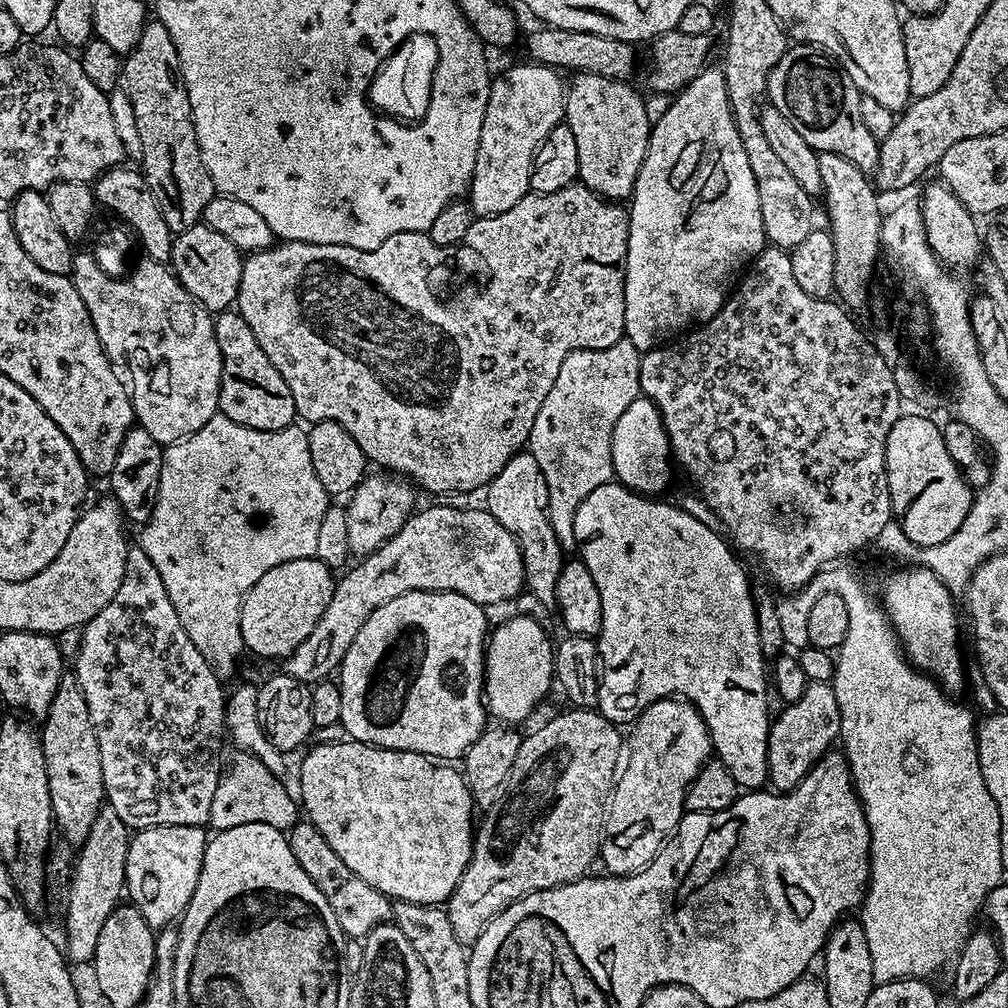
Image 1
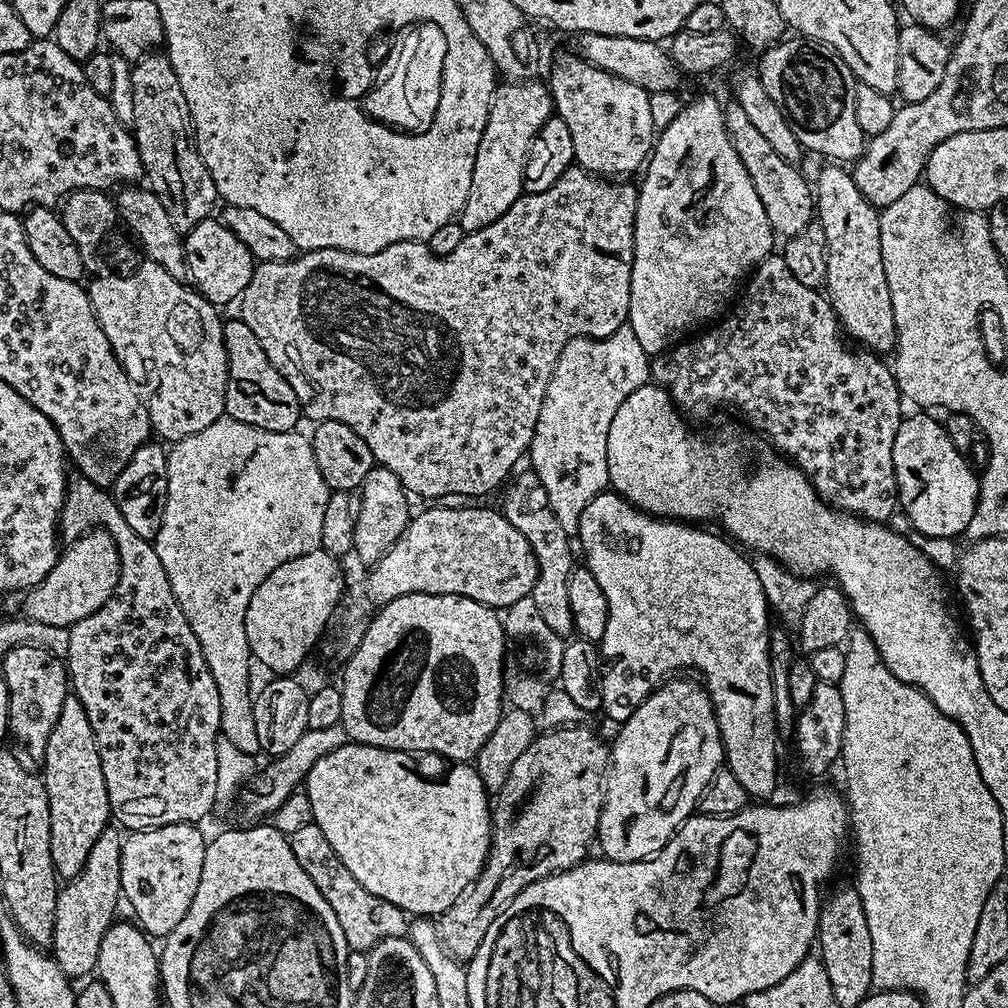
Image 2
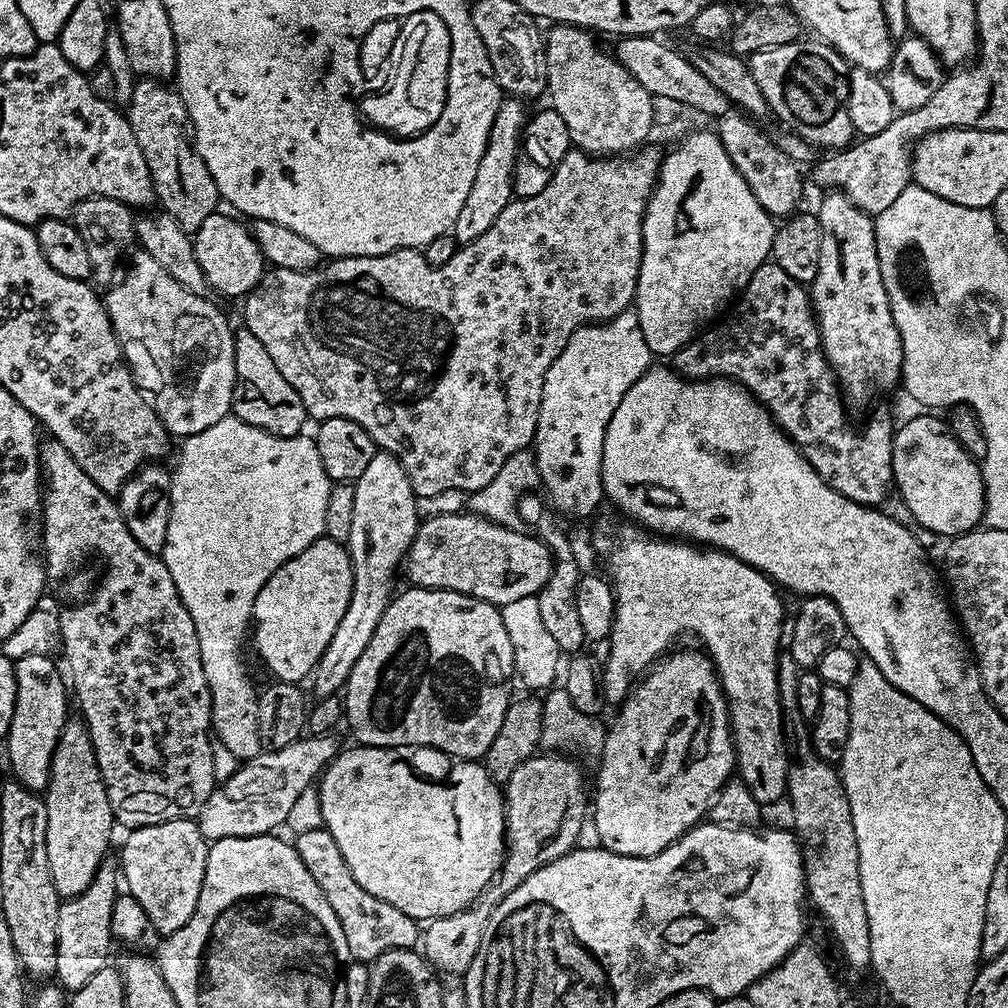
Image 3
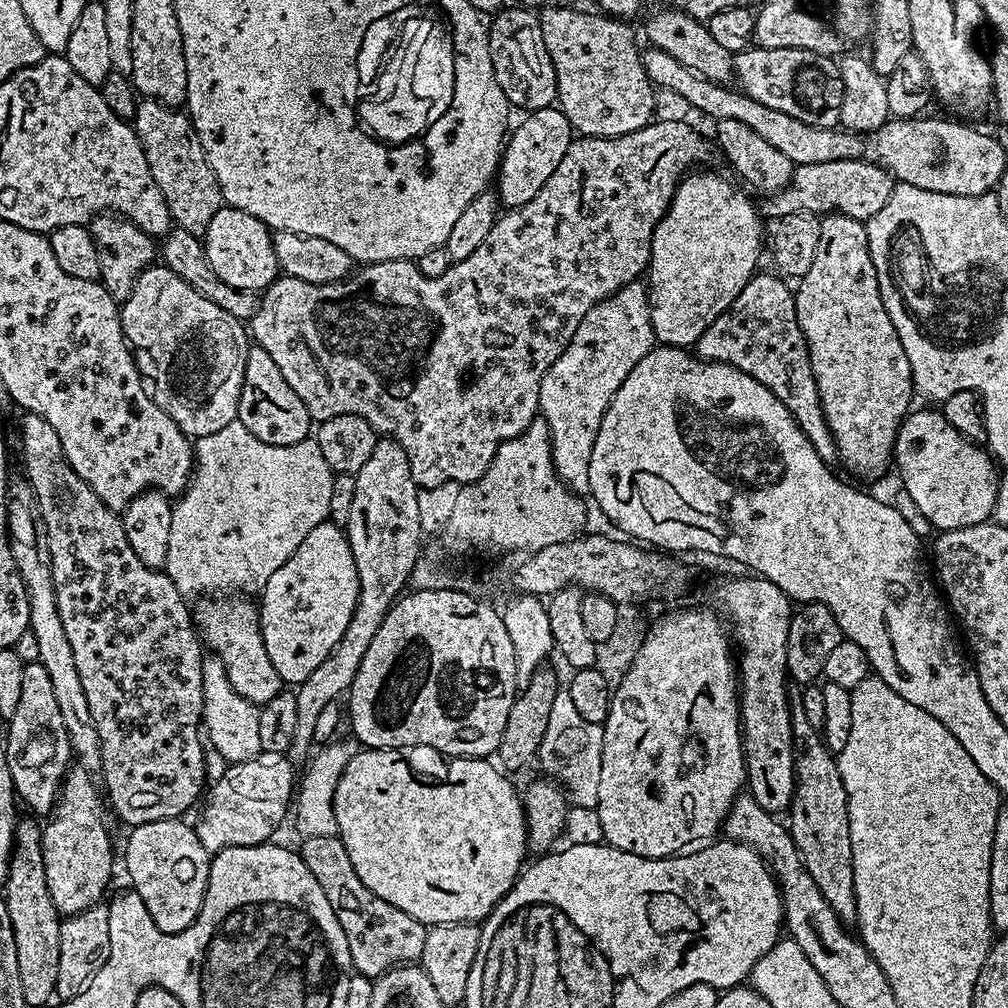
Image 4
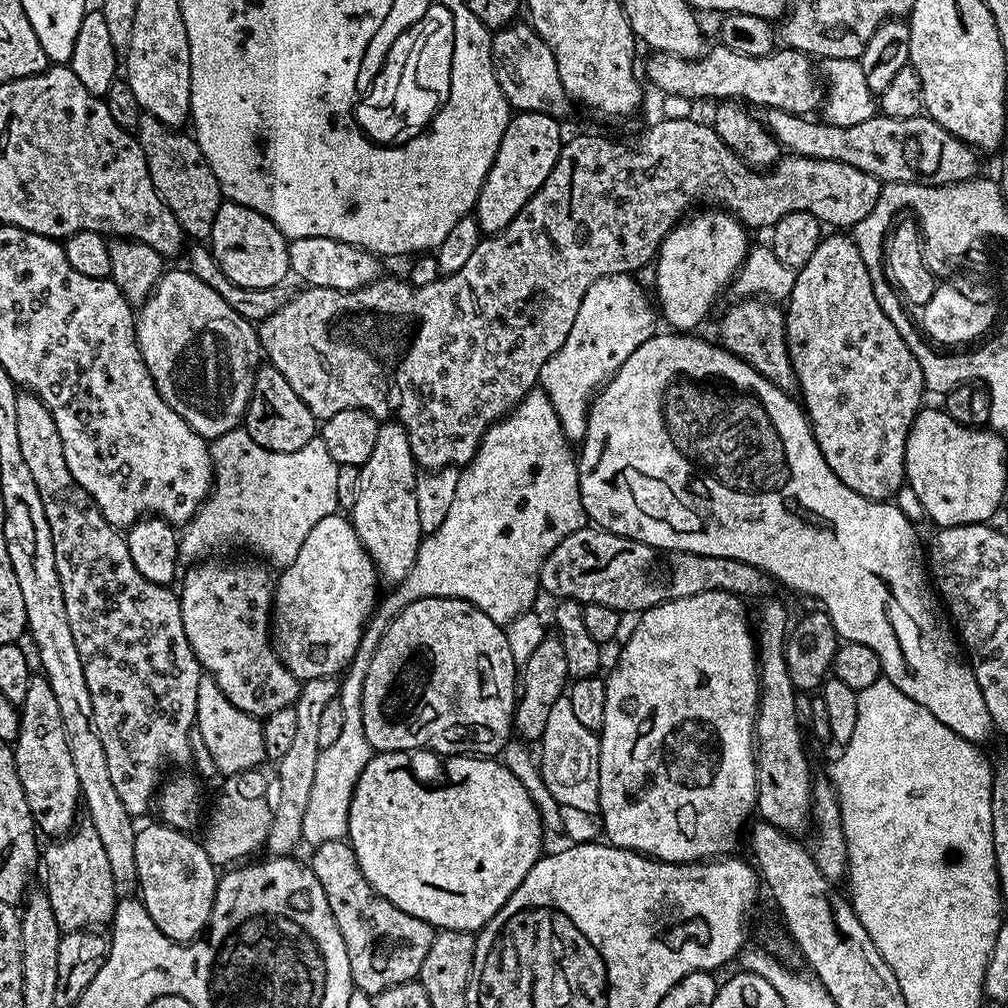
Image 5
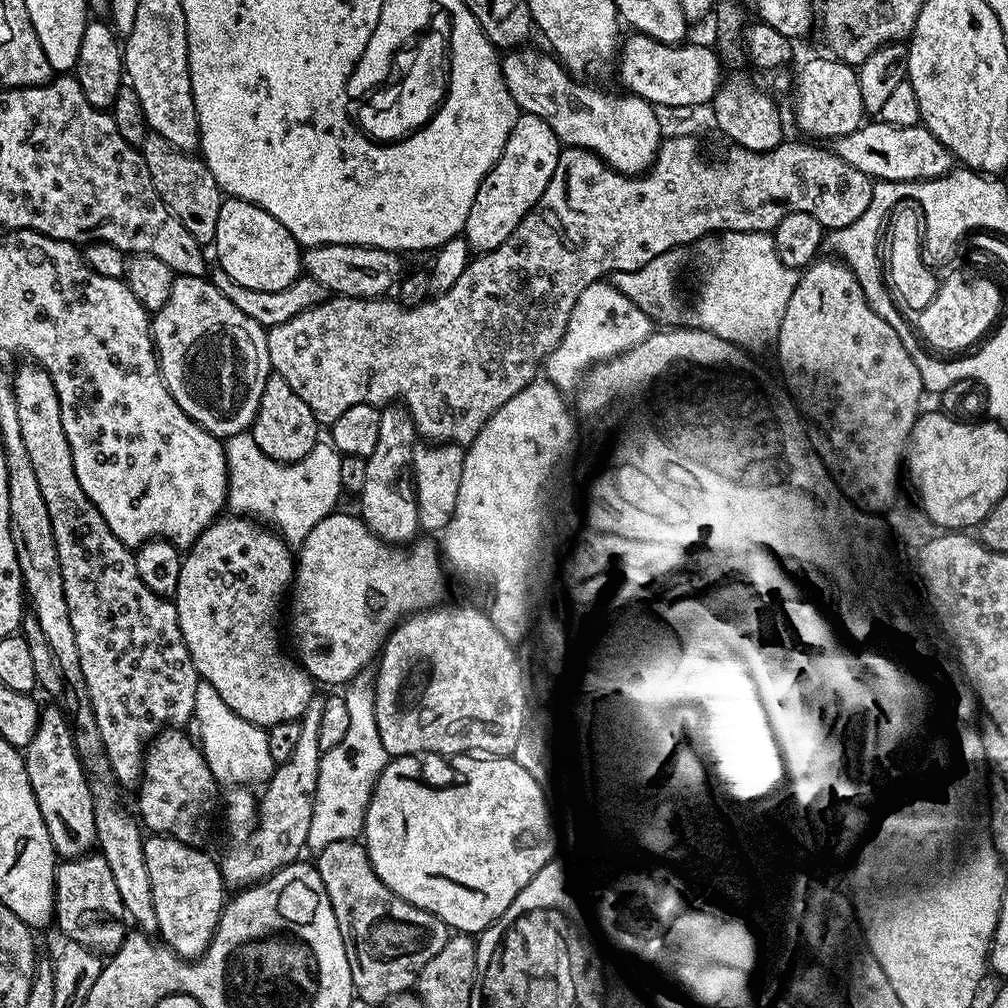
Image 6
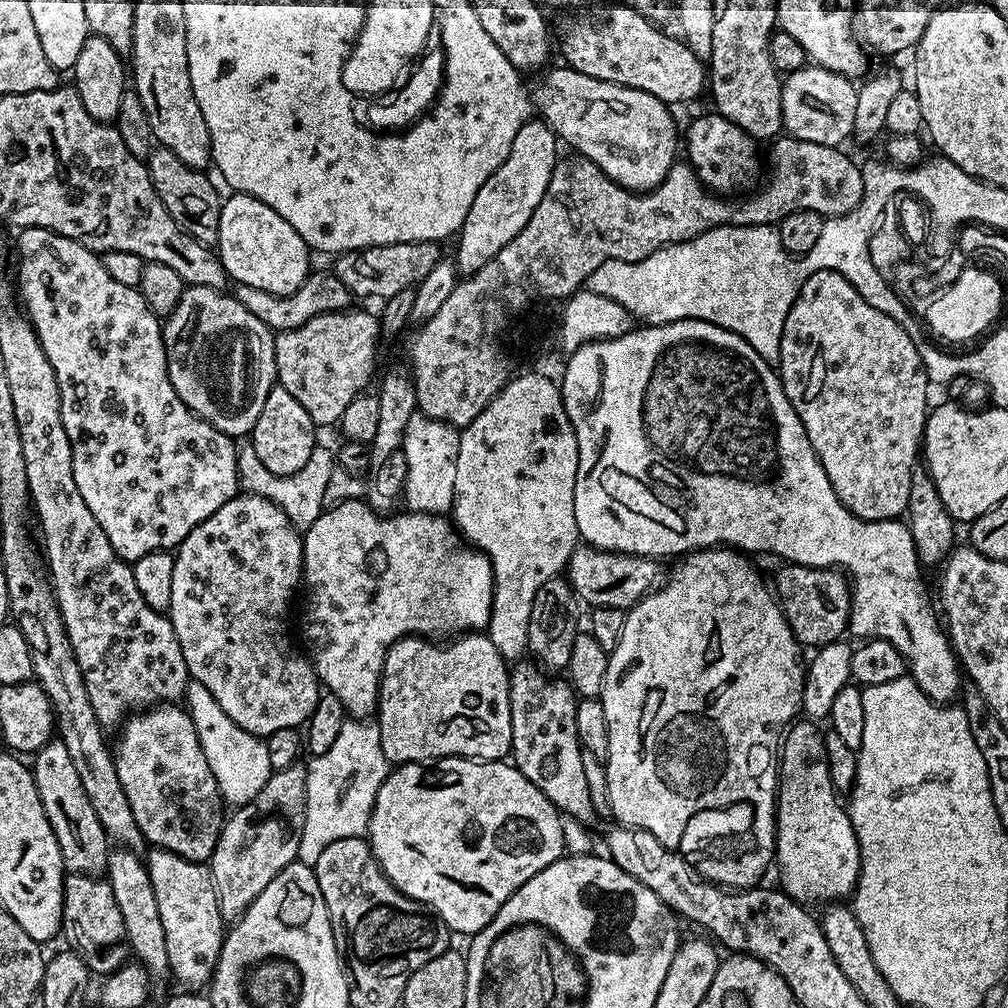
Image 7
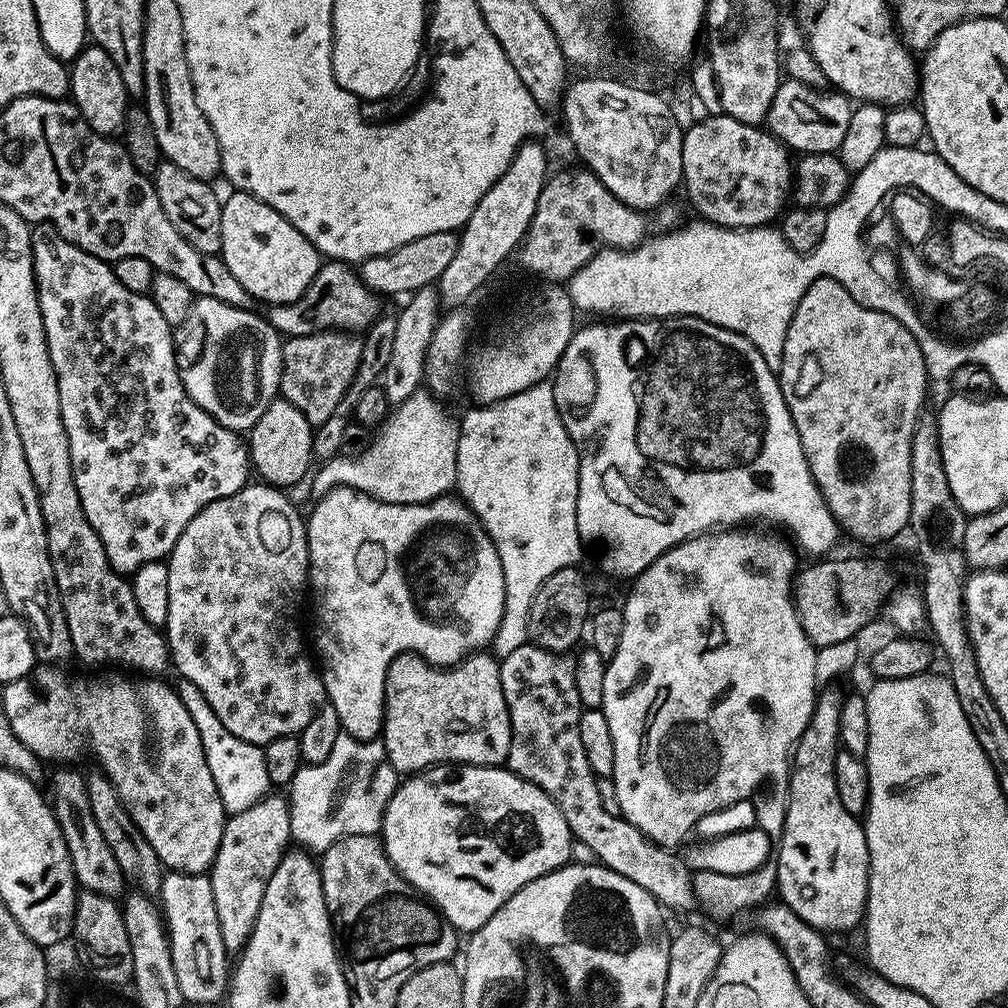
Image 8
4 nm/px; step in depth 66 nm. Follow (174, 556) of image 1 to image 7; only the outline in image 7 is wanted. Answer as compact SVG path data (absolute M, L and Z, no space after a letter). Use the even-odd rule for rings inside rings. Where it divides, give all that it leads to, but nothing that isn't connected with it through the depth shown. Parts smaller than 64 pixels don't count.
M244 446L236 453L238 470L240 471L240 488L245 493L261 496L270 502L274 502L286 514L286 518L297 530L307 530L308 527L319 518L320 513L325 511L326 505L324 495L326 494L326 482L330 482L330 474L334 471L333 449L318 446L310 454L310 459L298 474L289 476L279 476L270 474L266 466L262 466L262 461L258 459L258 454L250 446ZM189 679L182 700L189 718L194 722L202 754L206 754L206 766L210 766L210 774L214 774L221 801L225 805L239 806L253 800L273 774L264 740L242 730L242 726L238 726L234 718L230 718L230 714L214 702L214 694L210 694L202 682Z

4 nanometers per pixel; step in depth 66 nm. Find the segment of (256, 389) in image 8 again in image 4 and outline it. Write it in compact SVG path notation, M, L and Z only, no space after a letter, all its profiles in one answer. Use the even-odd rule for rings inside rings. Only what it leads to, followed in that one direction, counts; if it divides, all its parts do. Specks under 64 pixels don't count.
M153 266L147 268L140 276L140 284L156 284L160 293L156 300L160 304L176 303L176 313L172 317L164 316L161 320L148 320L145 324L140 324L140 295L139 291L132 292L130 298L123 301L120 310L120 321L124 327L124 337L128 339L129 345L133 349L145 352L148 356L156 356L156 392L154 388L154 399L160 405L163 412L169 412L174 418L174 422L181 428L185 436L189 438L199 438L206 434L214 434L214 430L222 430L222 426L230 426L230 422L236 419L238 414L238 398L242 394L242 382L246 374L246 354L250 347L250 336L245 325L238 318L226 314L226 310L214 306L210 298L202 298L198 290L191 288L178 274L174 274L169 268L163 266ZM173 336L176 340L184 340L187 336L196 336L192 340L192 361L188 364L188 373L183 376L180 372L172 372L172 356L168 353L168 348L164 345L164 340Z

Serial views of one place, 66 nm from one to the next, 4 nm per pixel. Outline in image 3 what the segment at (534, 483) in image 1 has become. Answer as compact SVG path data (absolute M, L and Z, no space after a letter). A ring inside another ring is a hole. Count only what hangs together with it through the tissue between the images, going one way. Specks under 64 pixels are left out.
M525 494L521 496L518 516L521 521L524 519L529 524L529 526L527 525L529 529L536 528L532 529L535 535L552 551L554 561L552 573L546 586L542 586L540 593L535 596L538 602L539 616L542 617L547 632L557 642L561 653L576 654L583 649L580 647L585 647L586 644L582 634L582 622L578 614L578 602L576 601L576 587L580 581L582 569L576 565L576 556L572 553L572 544L568 541L567 534L556 525L555 518L548 513L549 505L542 496L540 498L536 495Z

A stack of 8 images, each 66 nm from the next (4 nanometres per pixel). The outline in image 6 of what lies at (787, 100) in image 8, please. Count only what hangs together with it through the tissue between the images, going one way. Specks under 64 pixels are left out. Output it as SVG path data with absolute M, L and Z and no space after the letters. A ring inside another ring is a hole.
M827 59L806 61L801 66L800 73L794 76L796 124L805 132L805 137L834 142L839 136L858 130L865 123L866 113L862 106L859 71L853 65L845 64L843 60Z

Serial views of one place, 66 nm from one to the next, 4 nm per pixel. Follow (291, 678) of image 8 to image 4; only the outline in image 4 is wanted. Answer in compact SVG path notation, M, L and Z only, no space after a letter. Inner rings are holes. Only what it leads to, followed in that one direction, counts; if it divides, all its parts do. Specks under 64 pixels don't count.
M228 594L223 598L204 598L194 608L196 631L207 651L214 654L226 666L226 678L230 678L230 686L246 698L246 702L262 705L270 702L282 691L282 681L278 670L270 662L270 654L266 654L266 642L260 629L260 610L251 599L240 594Z

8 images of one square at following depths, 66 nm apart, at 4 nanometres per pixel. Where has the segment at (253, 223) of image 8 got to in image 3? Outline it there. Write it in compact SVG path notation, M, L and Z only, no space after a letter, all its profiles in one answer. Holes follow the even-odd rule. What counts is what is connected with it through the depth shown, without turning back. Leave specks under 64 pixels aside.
M212 212L210 218L206 218L206 222L202 222L200 229L195 232L192 241L194 254L198 258L202 274L206 274L212 286L213 293L220 295L221 292L224 296L244 298L264 277L266 261L258 242L252 237L249 225L235 215L223 216L222 212Z

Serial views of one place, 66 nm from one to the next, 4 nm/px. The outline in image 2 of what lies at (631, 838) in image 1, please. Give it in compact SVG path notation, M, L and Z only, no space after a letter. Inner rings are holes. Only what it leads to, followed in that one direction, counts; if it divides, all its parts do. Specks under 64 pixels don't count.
M669 678L665 680L660 687L655 688L654 691L638 705L636 712L630 714L628 721L619 725L620 733L617 734L616 741L611 741L610 763L604 786L604 805L600 807L600 819L602 823L598 829L598 848L600 844L601 850L604 851L601 853L603 853L607 859L617 860L618 862L634 862L635 860L646 860L649 856L654 856L657 852L662 851L662 849L667 846L670 837L676 835L680 825L688 819L690 814L697 811L700 796L707 790L708 784L714 778L717 770L725 763L724 743L718 730L718 718L712 705L712 699L708 697L708 689L697 683L695 679L693 679L694 681L676 679L680 678Z

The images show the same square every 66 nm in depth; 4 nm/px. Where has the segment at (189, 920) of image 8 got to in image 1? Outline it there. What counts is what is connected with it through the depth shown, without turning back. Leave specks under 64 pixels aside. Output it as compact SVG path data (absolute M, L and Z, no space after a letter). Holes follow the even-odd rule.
M167 824L153 828L139 829L129 839L128 853L126 854L126 896L133 905L139 908L142 918L154 930L169 927L173 922L179 921L188 908L190 898L194 894L194 886L198 886L198 874L202 870L204 861L204 846L206 843L205 829L195 824Z

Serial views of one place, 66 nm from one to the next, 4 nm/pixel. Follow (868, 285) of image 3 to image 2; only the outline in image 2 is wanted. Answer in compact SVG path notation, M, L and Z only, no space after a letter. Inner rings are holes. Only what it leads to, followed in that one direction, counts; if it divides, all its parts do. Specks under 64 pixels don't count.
M832 167L836 168L821 170L815 184L818 191L814 196L818 223L824 231L824 245L828 247L828 303L847 335L849 332L854 339L864 343L861 345L872 350L891 349L896 338L896 327L890 286L886 286L886 270L882 270L880 212L858 190L847 167Z

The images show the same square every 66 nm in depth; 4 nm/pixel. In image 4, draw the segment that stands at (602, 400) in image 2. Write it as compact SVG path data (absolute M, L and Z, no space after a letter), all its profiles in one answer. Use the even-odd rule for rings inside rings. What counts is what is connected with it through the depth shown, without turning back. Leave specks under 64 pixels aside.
M643 279L632 280L619 288L613 296L607 296L590 309L586 318L574 330L574 338L562 350L560 357L549 366L540 383L539 415L546 422L550 442L552 443L552 461L558 478L567 488L577 494L588 492L590 482L590 454L594 454L594 438L598 438L598 426L602 426L602 418L622 382L626 382L626 374L646 358L646 354L657 343L656 335L650 322L650 306L648 305L648 289Z

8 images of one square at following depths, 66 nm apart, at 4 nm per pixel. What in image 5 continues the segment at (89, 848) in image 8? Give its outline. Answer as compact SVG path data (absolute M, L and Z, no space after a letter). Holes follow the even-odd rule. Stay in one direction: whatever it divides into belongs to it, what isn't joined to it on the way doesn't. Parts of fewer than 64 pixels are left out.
M42 674L33 675L30 690L26 690L24 703L19 705L20 732L14 741L14 762L18 766L18 782L22 782L22 794L26 794L26 806L30 806L32 821L48 838L68 835L78 823L76 811L81 811L82 797L78 774L74 771L74 758L70 758L70 746L66 742L66 730L62 730L62 713L54 699L54 690Z

